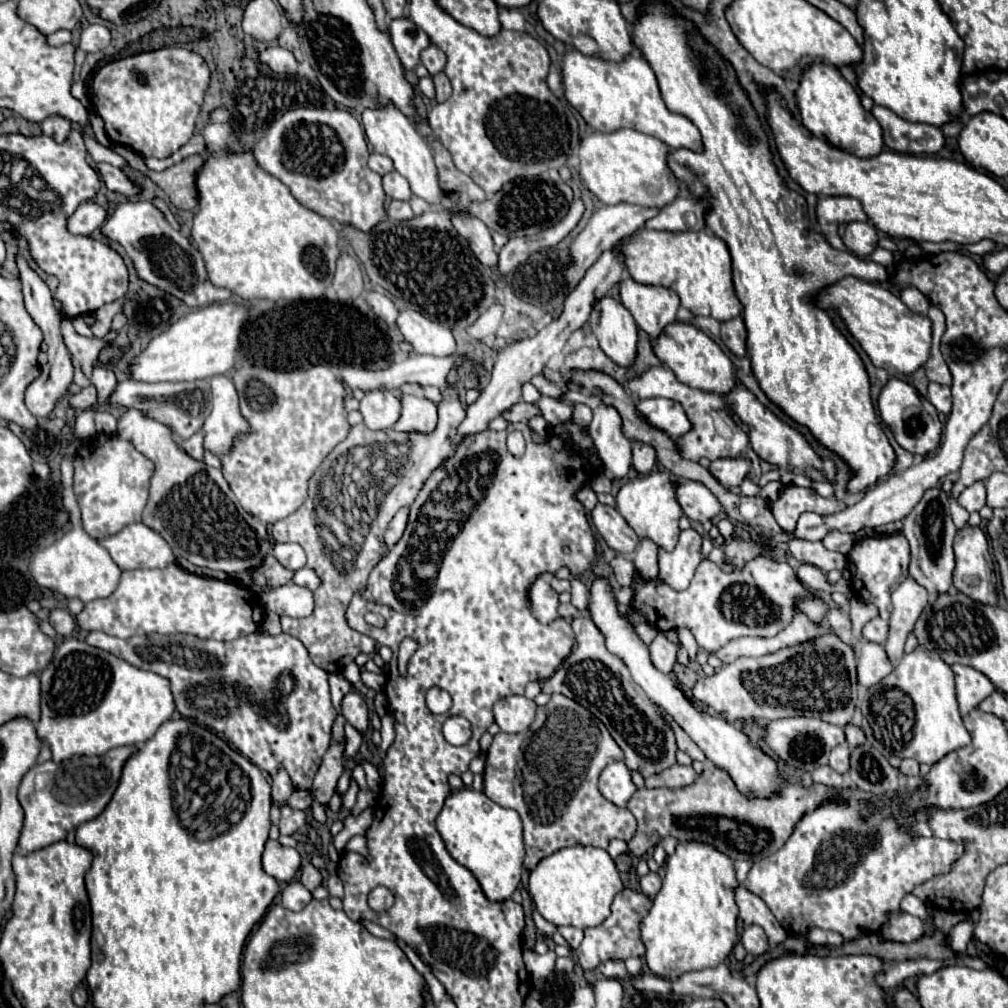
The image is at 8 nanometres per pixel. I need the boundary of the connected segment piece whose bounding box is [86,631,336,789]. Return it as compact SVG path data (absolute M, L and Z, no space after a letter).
M92 631L86 643L104 649L130 665L162 675L170 681L170 691L174 697L176 711L184 719L192 719L218 735L224 735L244 757L248 757L256 767L274 775L278 767L284 767L294 783L294 787L310 789L312 777L318 771L322 755L330 745L330 729L336 719L336 711L330 701L328 673L312 663L304 643L286 633L264 635L262 631L238 637L236 641L214 641L198 637L162 637L144 635L120 639L106 635L102 631Z

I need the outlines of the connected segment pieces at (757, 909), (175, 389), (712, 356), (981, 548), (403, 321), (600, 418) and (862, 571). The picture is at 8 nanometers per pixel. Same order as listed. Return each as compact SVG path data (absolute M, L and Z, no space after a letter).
M738 885L734 893L736 893L736 903L738 903L739 918L744 925L760 925L766 931L770 945L782 943L786 939L786 931L778 925L776 917L770 913L766 903L758 895L754 895L742 885Z
M134 379L122 381L116 385L116 389L106 397L106 403L112 407L124 407L124 409L138 409L146 413L150 419L166 425L182 439L192 437L204 423L204 419L210 415L210 383L208 379L198 381L182 381L182 383L138 383Z
M674 321L674 323L666 325L664 331L660 333L660 337L652 339L652 351L662 361L662 365L672 369L672 373L676 375L678 381L682 381L690 387L696 387L702 391L714 391L714 393L722 395L722 393L728 393L736 385L732 361L724 355L724 351L706 333L702 333L698 327L694 327L690 323Z
M964 525L958 529L956 539L954 539L954 557L956 557L956 569L954 569L954 587L960 593L966 593L970 599L996 605L998 595L996 595L996 575L994 575L994 565L992 557L988 551L988 541L986 535L982 533L980 527L970 527Z
M410 309L402 311L398 317L398 327L418 355L446 357L456 351L456 339L452 331L422 317L420 313L414 313Z
M578 391L570 393L572 401L582 401L594 411L594 419L590 423L590 437L594 441L594 447L598 451L598 457L604 465L606 477L608 479L622 479L632 463L632 453L630 453L630 441L622 435L620 431L620 415L612 409L602 405L598 397Z
M896 533L890 537L862 537L850 549L848 559L856 567L856 573L852 577L854 595L864 599L864 601L874 603L880 611L880 617L888 619L888 615L890 615L890 593L908 575L910 549L906 545L906 537L902 537L902 533Z

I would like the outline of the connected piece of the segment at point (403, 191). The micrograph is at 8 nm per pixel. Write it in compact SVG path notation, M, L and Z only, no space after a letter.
M396 171L386 173L386 177L382 177L382 183L384 183L384 191L388 197L398 199L398 201L410 201L410 197L412 197L410 185L400 173L396 173Z

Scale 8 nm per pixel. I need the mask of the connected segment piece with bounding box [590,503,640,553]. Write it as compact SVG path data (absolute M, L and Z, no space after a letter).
M596 503L596 507L590 511L590 519L614 551L630 553L640 543L636 533L626 525L624 517L616 511L616 507Z

